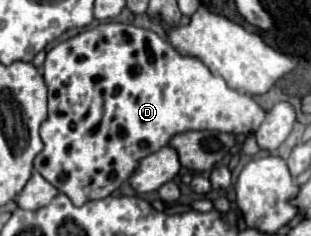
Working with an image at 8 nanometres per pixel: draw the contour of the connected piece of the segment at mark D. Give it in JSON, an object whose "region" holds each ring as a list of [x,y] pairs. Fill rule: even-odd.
{"region":[[[101,23],[67,41],[61,41],[47,53],[43,77],[49,89],[49,117],[41,125],[45,149],[35,157],[33,167],[75,205],[111,195],[123,181],[129,179],[139,159],[165,147],[177,133],[209,129],[245,137],[255,133],[261,119],[265,119],[263,109],[251,95],[233,91],[199,59],[177,55],[173,45],[157,33],[129,23]]]}

